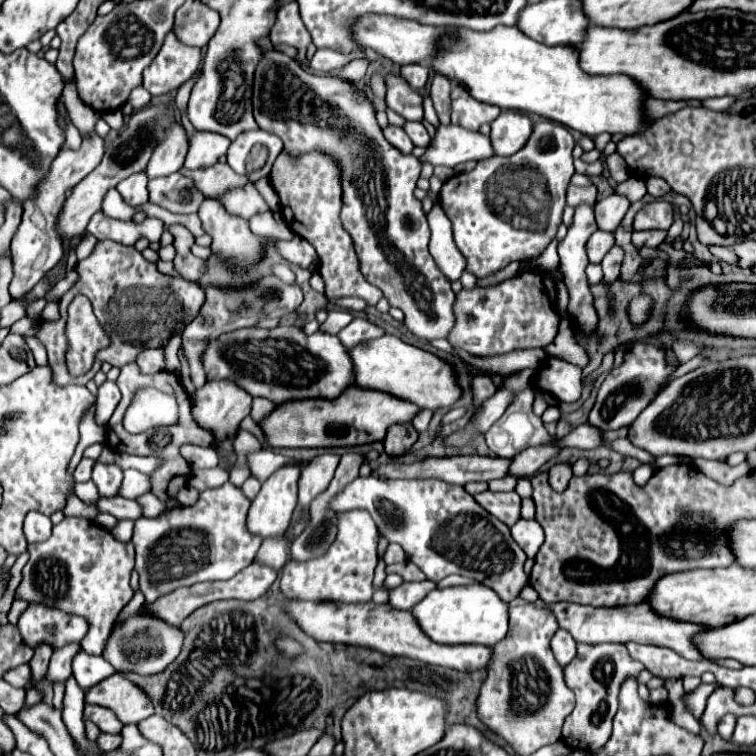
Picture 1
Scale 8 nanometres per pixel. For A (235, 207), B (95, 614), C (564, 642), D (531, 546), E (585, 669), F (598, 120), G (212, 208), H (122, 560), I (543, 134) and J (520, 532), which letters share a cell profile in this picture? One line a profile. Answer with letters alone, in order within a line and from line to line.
A
B H
C
D J
E
F
G
I

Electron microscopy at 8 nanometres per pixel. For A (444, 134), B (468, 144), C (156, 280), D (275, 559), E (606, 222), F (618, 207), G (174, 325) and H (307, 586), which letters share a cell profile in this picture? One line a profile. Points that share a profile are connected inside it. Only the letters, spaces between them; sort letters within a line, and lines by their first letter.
A B
C G
D
E F
H

